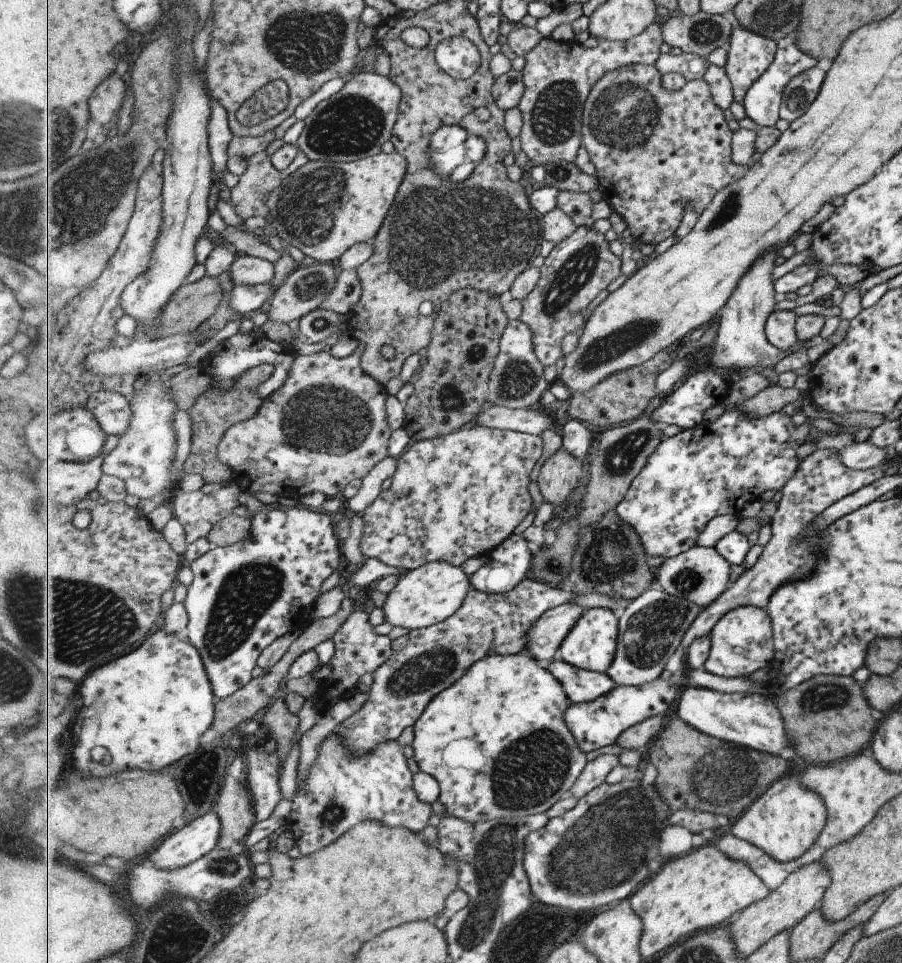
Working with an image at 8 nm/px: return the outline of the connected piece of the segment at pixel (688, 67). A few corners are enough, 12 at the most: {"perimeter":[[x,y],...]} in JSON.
{"perimeter":[[661,53],[656,67],[662,75],[685,77],[701,69],[701,80],[711,66],[695,53]]}

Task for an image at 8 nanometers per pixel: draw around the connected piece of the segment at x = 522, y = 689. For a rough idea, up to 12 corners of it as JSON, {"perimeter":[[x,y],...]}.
{"perimeter":[[525,649],[413,725],[447,817],[547,812],[589,760]]}

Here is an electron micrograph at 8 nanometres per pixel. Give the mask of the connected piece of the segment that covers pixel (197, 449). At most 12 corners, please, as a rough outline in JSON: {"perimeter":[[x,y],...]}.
{"perimeter":[[275,366],[251,367],[230,391],[219,383],[187,410],[192,451],[184,474],[233,479],[220,460],[228,430],[265,403]]}

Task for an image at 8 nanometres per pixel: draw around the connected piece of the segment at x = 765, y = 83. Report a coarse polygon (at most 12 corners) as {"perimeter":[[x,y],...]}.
{"perimeter":[[793,31],[746,99],[760,127],[779,122],[785,86],[817,63]]}

